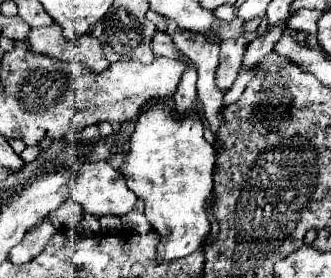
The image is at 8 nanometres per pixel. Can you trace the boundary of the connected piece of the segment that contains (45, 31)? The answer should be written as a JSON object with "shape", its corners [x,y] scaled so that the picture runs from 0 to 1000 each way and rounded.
{"shape":[[[157,86],[151,101],[103,101],[85,129],[97,173],[169,216],[224,216],[248,223],[278,259],[308,259],[332,237],[308,187],[308,158],[278,122],[260,122],[236,144],[199,144],[187,101]]]}

